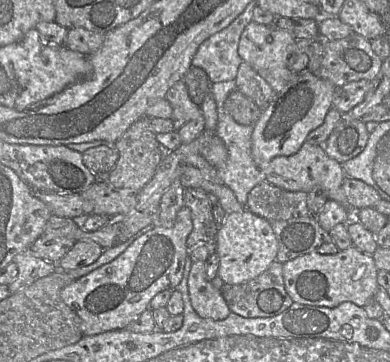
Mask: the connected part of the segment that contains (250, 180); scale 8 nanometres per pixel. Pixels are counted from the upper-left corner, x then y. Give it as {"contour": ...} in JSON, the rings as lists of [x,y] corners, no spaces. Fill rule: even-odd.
{"contour":[[[235,79],[212,84],[211,88],[218,113],[215,134],[224,142],[228,151],[228,159],[223,167],[217,169],[217,173],[220,181],[233,191],[237,201],[245,207],[248,194],[256,185],[265,181],[265,176],[257,168],[252,157],[252,135],[255,124],[241,125],[225,110],[225,101],[229,94],[235,89]]]}

